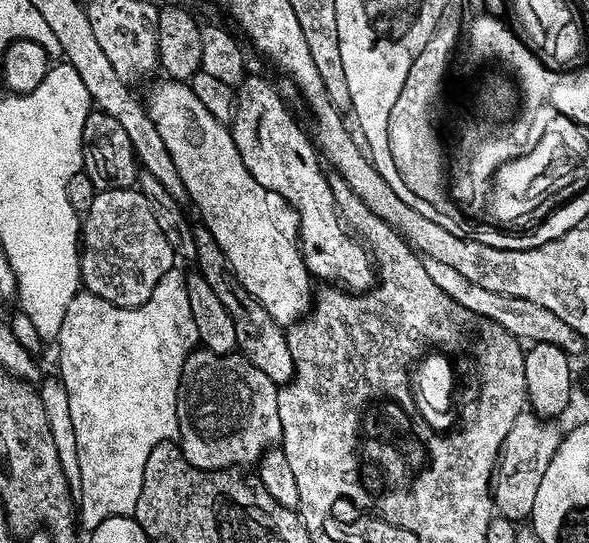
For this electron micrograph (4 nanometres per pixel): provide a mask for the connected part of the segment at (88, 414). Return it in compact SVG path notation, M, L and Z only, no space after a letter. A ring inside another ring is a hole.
M172 266L163 275L161 282L153 290L151 297L136 308L113 306L113 302L105 302L105 298L97 298L97 294L80 290L69 302L69 310L65 310L65 320L61 322L61 330L57 347L63 351L63 373L61 379L69 394L69 414L73 414L73 434L77 434L81 466L81 488L78 496L77 512L87 526L105 522L105 518L114 516L134 516L137 498L141 498L141 482L145 474L145 462L149 462L149 454L153 454L153 446L166 440L174 441L179 435L179 379L185 366L185 358L194 352L199 344L197 326L193 322L193 310L189 310L189 290L187 276L178 272L178 267Z

